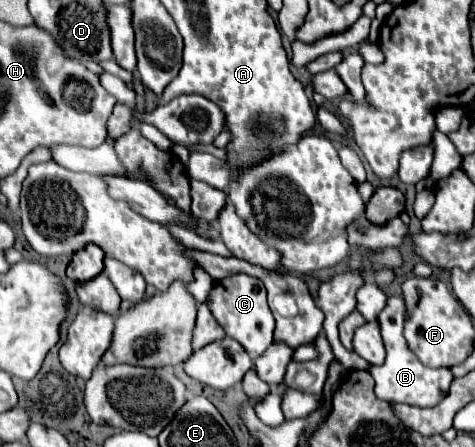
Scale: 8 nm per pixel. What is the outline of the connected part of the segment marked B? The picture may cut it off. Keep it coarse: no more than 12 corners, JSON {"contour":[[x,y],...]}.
{"contour":[[404,300],[378,316],[384,364],[370,368],[386,402],[438,404],[454,376],[426,368],[402,336]]}

